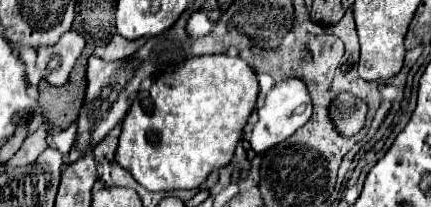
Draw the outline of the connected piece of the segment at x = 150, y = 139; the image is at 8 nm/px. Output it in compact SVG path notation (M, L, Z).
M200 55L190 57L174 67L170 75L162 75L148 91L140 89L122 121L120 143L116 149L116 161L132 173L132 177L148 191L176 191L194 189L206 181L206 177L224 165L234 155L236 145L242 139L242 129L248 123L258 101L258 81L254 69L238 55Z

